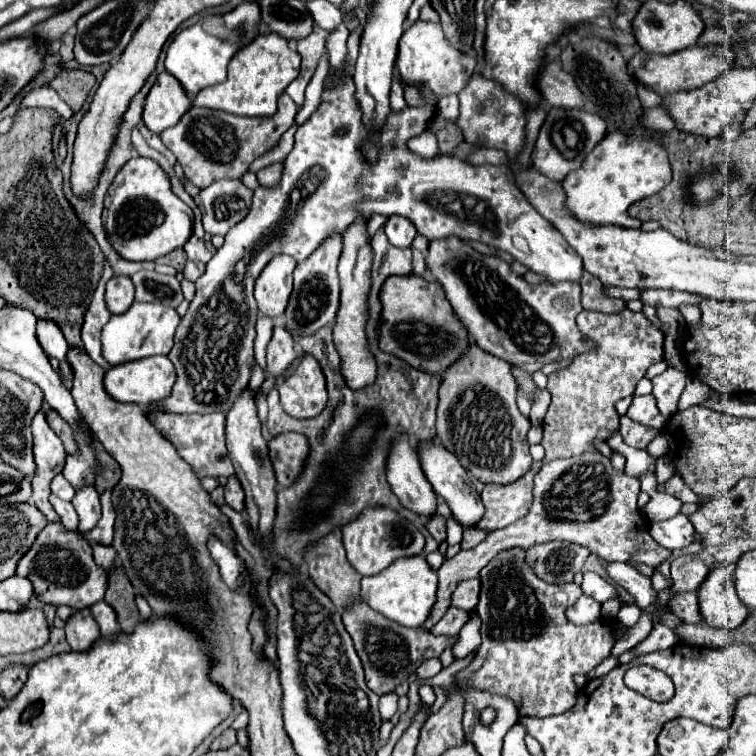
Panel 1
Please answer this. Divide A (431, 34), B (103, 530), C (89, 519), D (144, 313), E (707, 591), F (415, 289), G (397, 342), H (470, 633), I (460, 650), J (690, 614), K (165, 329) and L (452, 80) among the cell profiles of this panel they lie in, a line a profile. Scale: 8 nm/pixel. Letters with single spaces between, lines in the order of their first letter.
A L
B
C
D K
E
F G
H I
J

